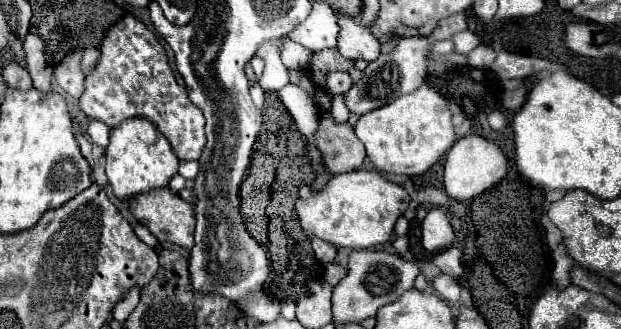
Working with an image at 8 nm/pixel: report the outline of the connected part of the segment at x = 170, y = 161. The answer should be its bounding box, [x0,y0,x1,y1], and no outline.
[106,117,178,201]

